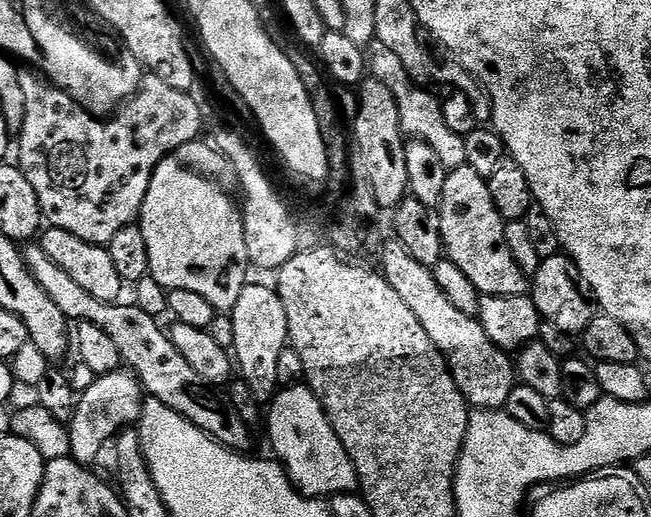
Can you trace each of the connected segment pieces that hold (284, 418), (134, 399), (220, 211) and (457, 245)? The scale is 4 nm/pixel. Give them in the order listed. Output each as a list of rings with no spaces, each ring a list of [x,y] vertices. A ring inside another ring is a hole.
[[[307,386],[295,388],[280,388],[272,397],[266,408],[266,420],[268,416],[268,440],[276,451],[275,459],[284,465],[284,471],[288,473],[293,484],[299,491],[309,498],[331,498],[343,492],[355,492],[358,488],[356,467],[346,454],[334,426],[328,421],[320,399],[315,396],[312,389]]]
[[[128,370],[97,376],[91,382],[93,384],[84,393],[79,393],[76,410],[67,425],[72,447],[71,459],[85,466],[92,466],[107,444],[109,447],[125,428],[131,428],[139,421],[146,399],[140,381]]]
[[[193,142],[169,152],[150,178],[150,190],[142,202],[138,227],[146,238],[146,254],[150,254],[149,273],[162,287],[169,290],[194,290],[206,302],[216,307],[217,313],[231,313],[245,284],[249,283],[250,265],[246,254],[244,214],[239,203],[232,201],[228,191],[234,188],[231,164],[211,143]]]
[[[467,162],[449,171],[446,186],[442,186],[438,215],[447,259],[452,260],[470,282],[474,282],[481,296],[529,295],[529,277],[518,270],[518,262],[514,262],[510,246],[506,246],[506,221],[498,214],[494,198],[490,198],[488,181]]]

